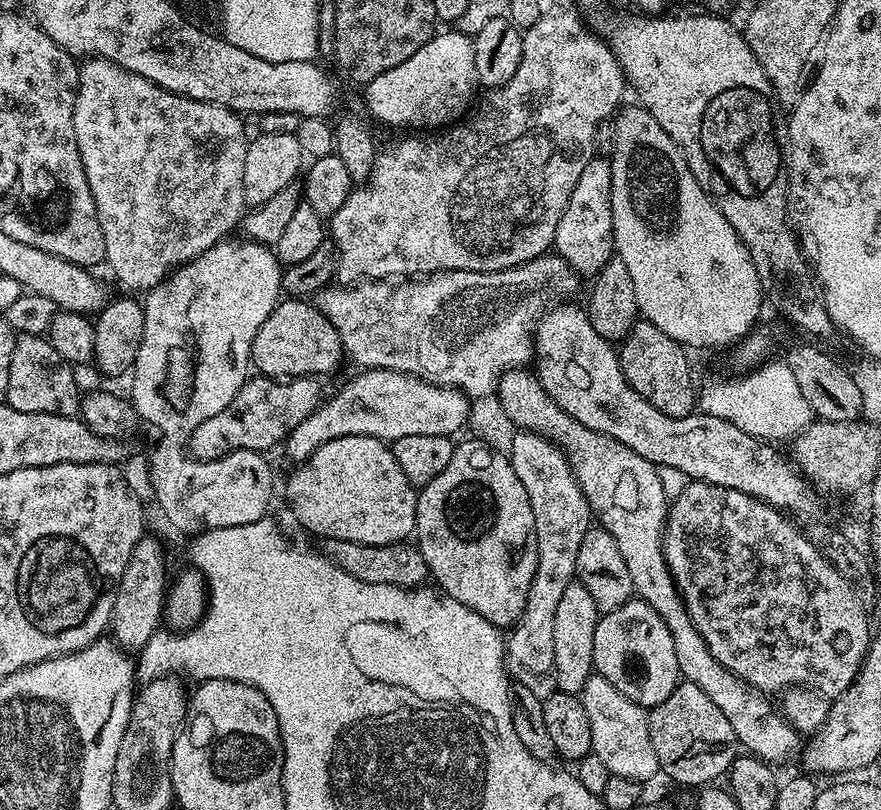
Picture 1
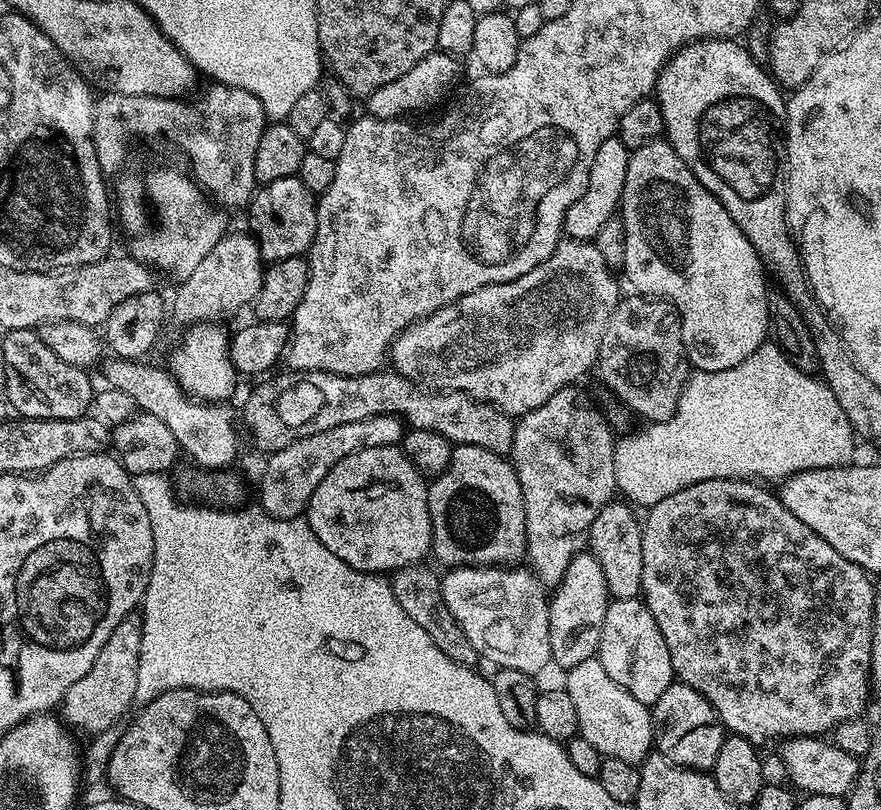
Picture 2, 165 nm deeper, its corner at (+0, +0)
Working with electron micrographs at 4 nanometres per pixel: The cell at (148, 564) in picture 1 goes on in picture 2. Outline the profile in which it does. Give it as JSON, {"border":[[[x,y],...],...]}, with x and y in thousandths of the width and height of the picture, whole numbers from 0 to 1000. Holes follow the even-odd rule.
{"border":[[[154,758],[134,768],[134,773],[129,773],[129,783],[120,788],[120,798],[111,802],[107,822],[102,822],[102,827],[98,827],[98,832],[93,832],[93,837],[89,837],[79,852],[75,852],[70,865],[72,888],[83,900],[96,899],[100,906],[118,904],[133,893],[131,889],[135,884],[146,883],[145,873],[151,873],[157,852],[157,812],[161,802],[159,768],[160,762]]]}

